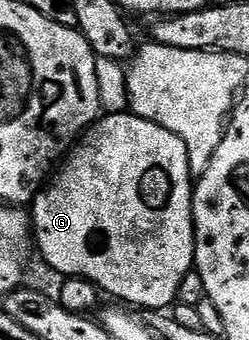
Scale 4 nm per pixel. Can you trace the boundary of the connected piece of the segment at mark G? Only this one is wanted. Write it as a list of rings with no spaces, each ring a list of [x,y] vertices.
[[[122,110],[122,112],[113,112],[108,116],[108,114],[102,115],[100,119],[96,121],[82,135],[81,139],[73,145],[71,149],[71,154],[66,155],[63,163],[56,169],[55,175],[46,183],[45,187],[42,188],[41,192],[35,197],[31,205],[31,232],[35,237],[35,248],[41,251],[41,256],[54,268],[55,271],[61,275],[61,278],[80,278],[83,280],[89,280],[91,283],[97,285],[98,289],[102,293],[110,292],[114,296],[114,301],[124,302],[126,305],[138,304],[139,307],[145,308],[144,310],[165,310],[170,307],[177,300],[177,291],[179,286],[183,282],[183,278],[190,270],[194,267],[195,261],[193,259],[193,190],[195,187],[195,177],[191,174],[189,169],[189,155],[187,154],[187,146],[183,146],[183,138],[179,138],[175,134],[171,134],[171,130],[163,130],[163,126],[159,126],[155,122],[147,122],[147,118],[139,118],[133,115],[132,112],[128,110]]]

